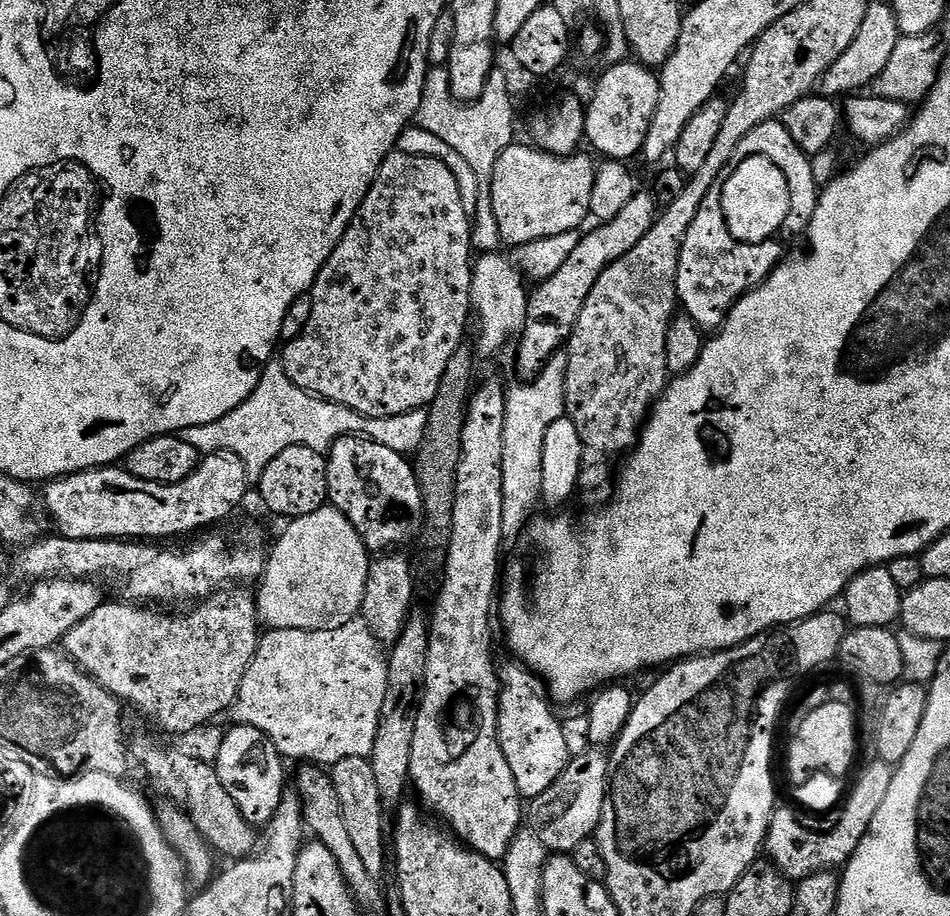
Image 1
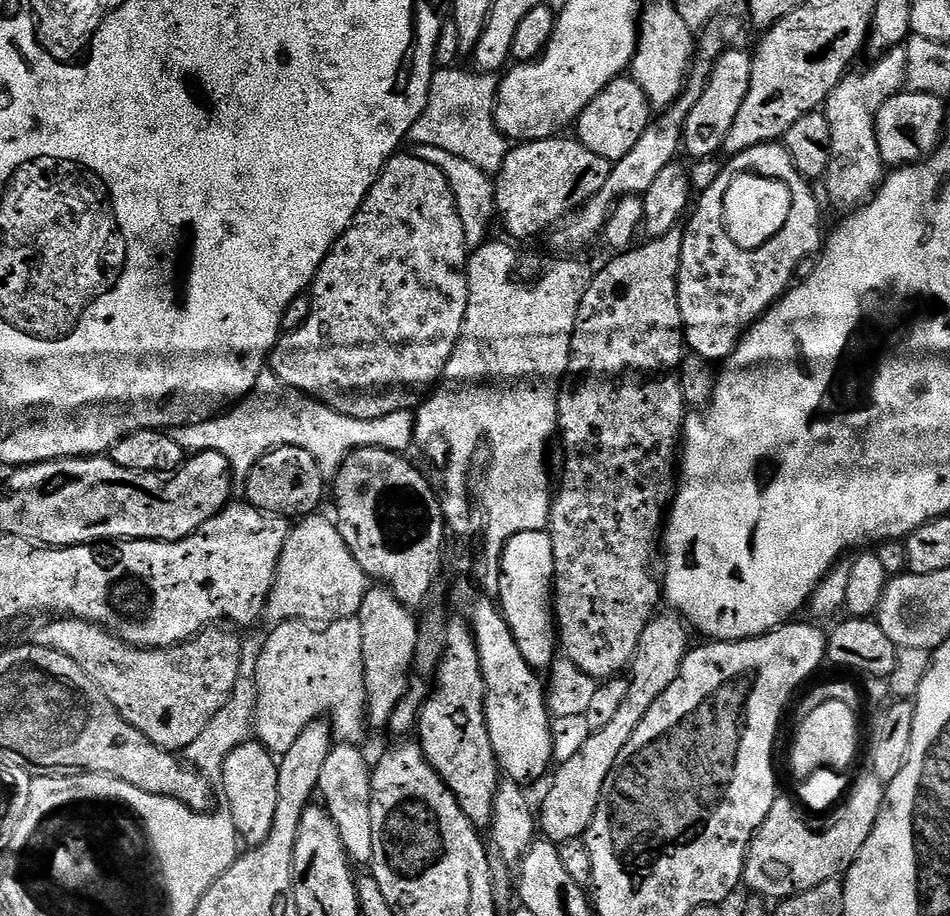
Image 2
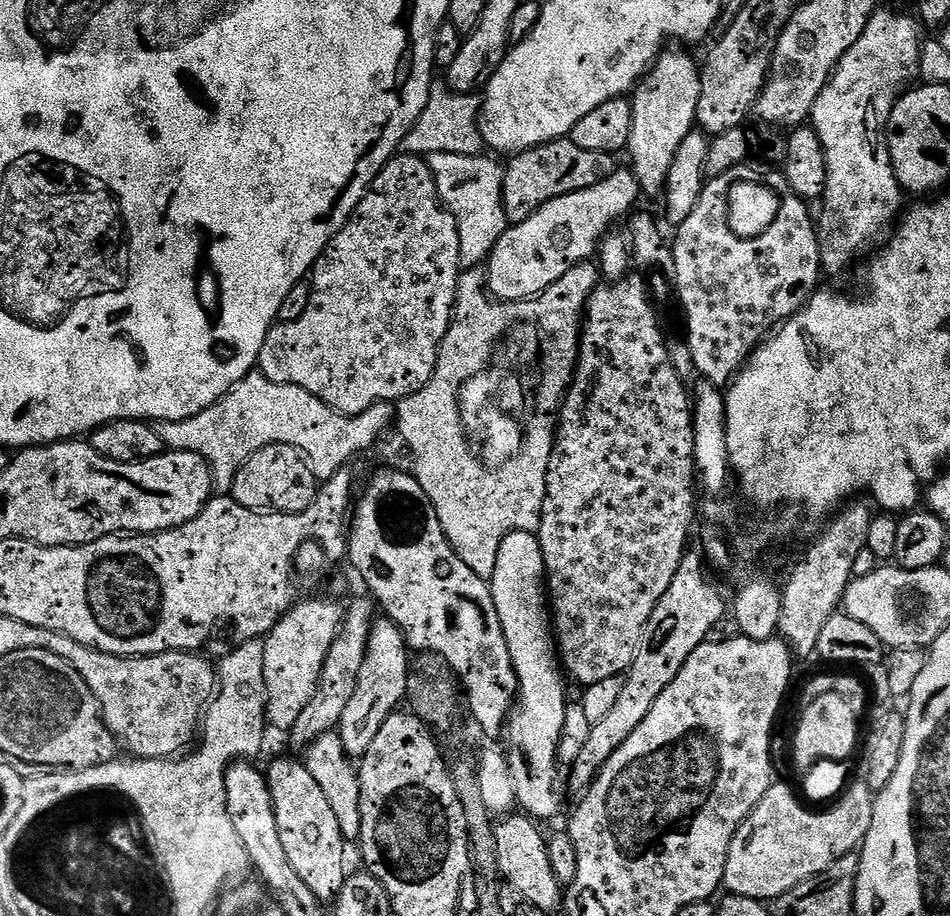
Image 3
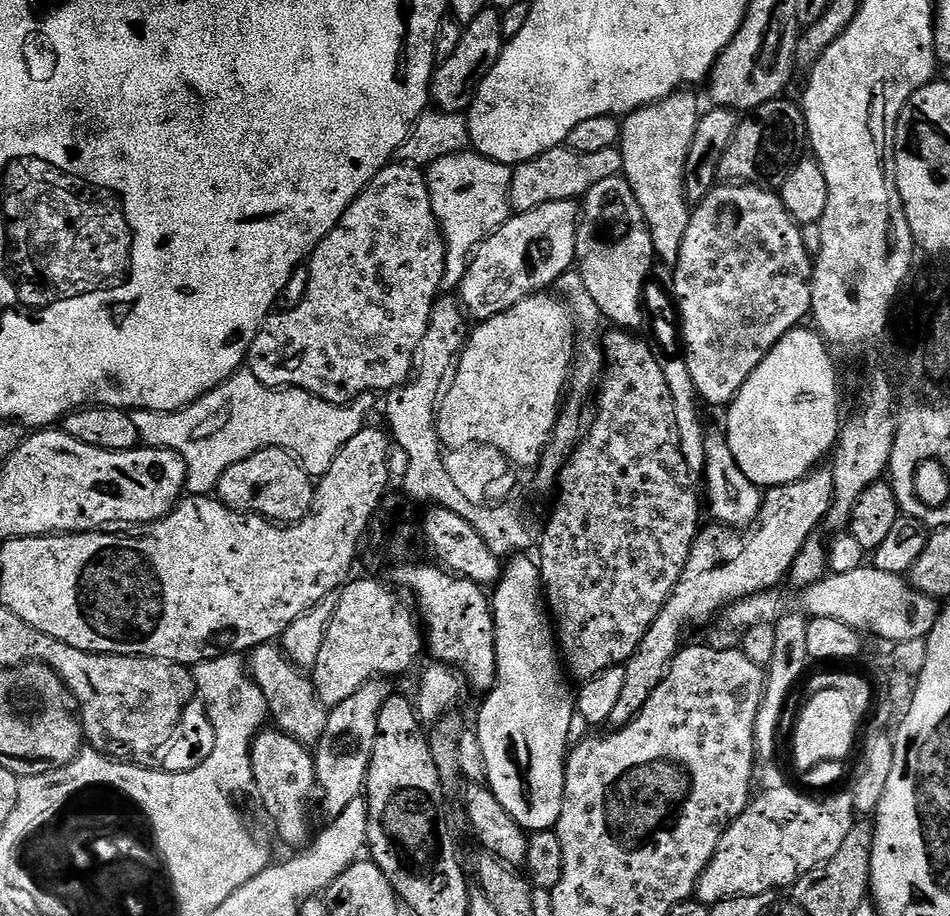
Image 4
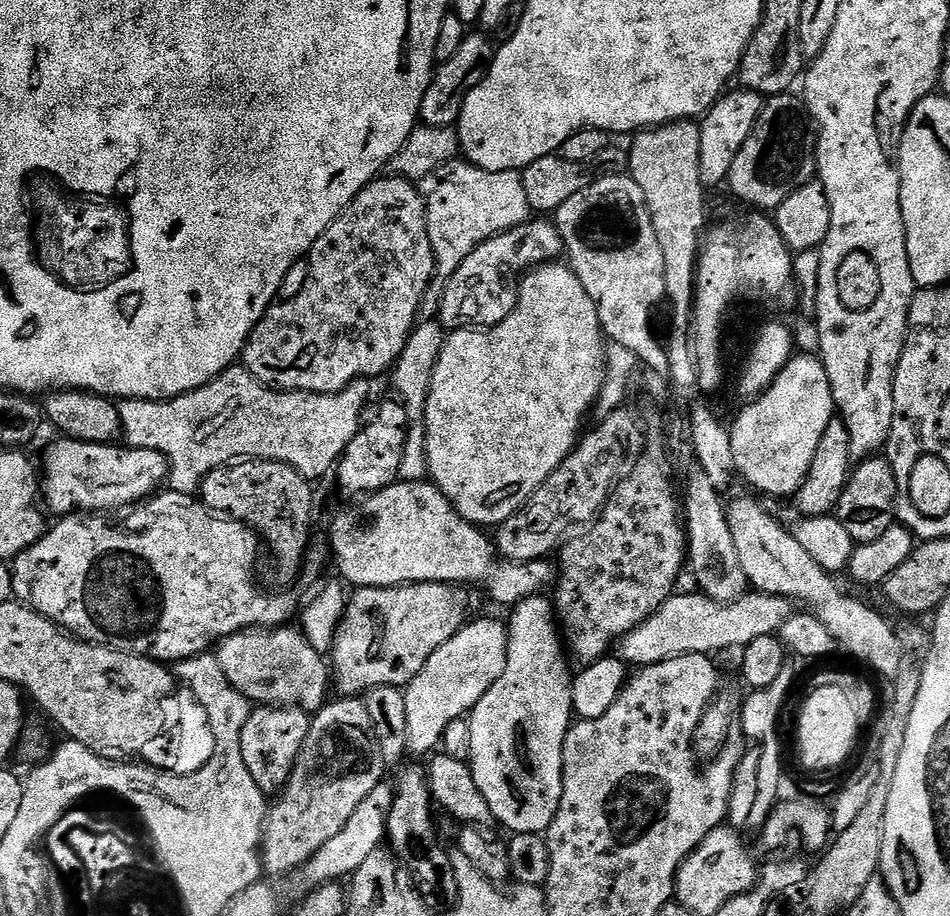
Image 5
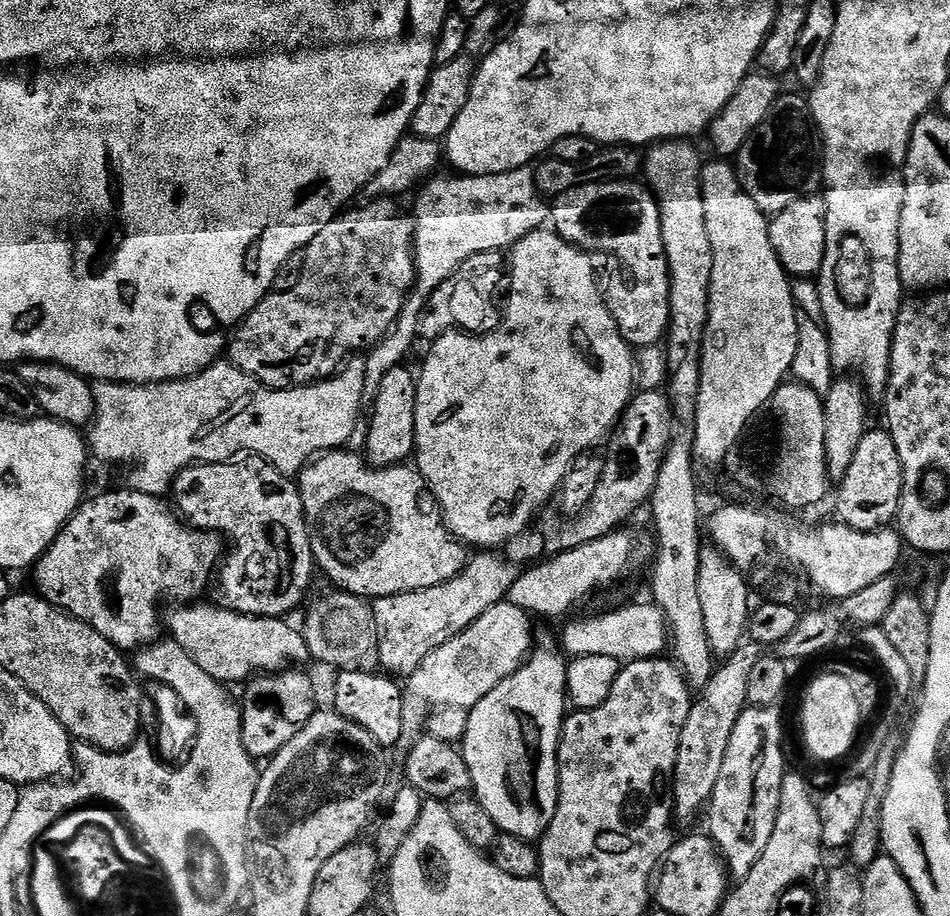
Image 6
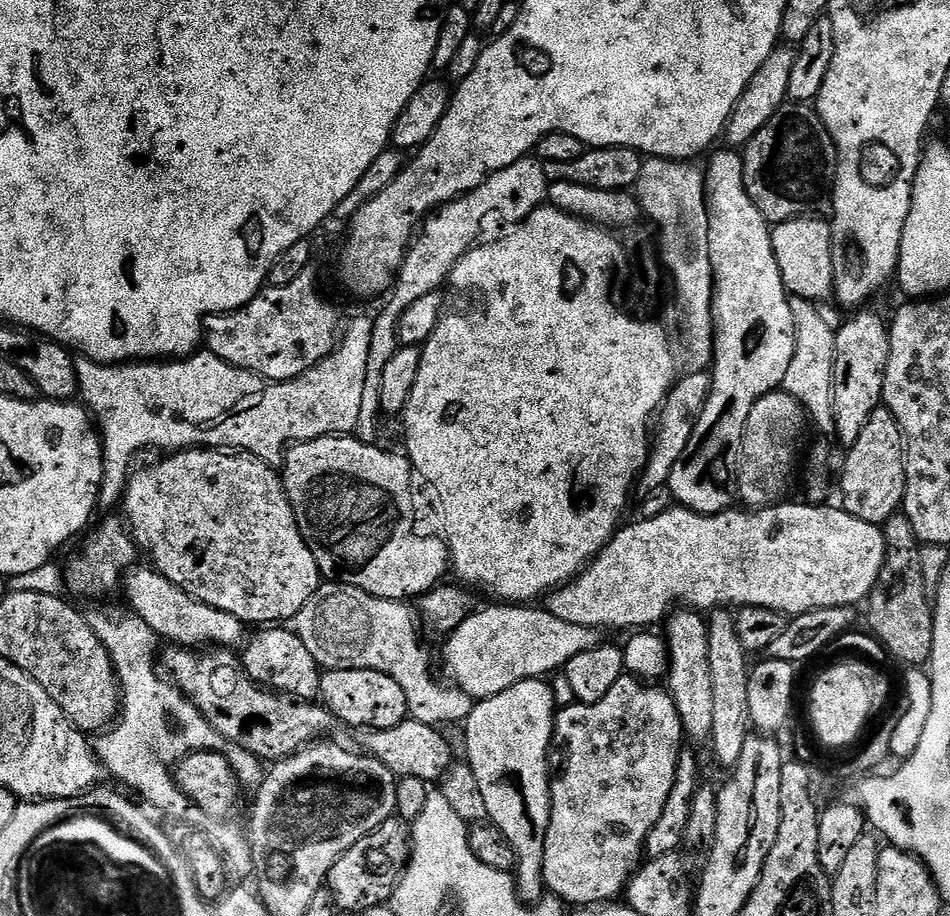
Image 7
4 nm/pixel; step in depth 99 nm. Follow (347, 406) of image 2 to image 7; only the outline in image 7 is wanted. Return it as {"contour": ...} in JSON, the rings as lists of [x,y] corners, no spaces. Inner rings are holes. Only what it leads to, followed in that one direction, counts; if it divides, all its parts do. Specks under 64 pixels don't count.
{"contour":[[[315,267],[302,270],[302,274],[298,274],[298,278],[290,282],[290,286],[261,288],[257,296],[237,312],[205,316],[202,340],[207,351],[222,358],[222,362],[252,372],[256,376],[262,376],[269,382],[297,380],[303,372],[315,368],[318,362],[325,360],[335,350],[338,343],[338,329],[341,327],[340,316],[336,313],[335,306],[320,293],[320,288],[316,285],[316,271]]]}

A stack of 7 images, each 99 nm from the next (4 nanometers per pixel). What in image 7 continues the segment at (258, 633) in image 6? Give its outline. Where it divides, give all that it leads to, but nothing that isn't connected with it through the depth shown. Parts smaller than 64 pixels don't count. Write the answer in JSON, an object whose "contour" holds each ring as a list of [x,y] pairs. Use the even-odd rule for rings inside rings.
{"contour":[[[136,566],[127,573],[122,584],[122,592],[128,595],[127,607],[150,626],[160,636],[161,641],[171,642],[189,650],[204,650],[215,646],[220,650],[236,650],[245,643],[246,626],[234,614],[226,614],[226,610],[214,610],[214,606],[206,606],[198,602],[190,594],[186,594],[174,582],[170,582],[161,572],[151,566]]]}

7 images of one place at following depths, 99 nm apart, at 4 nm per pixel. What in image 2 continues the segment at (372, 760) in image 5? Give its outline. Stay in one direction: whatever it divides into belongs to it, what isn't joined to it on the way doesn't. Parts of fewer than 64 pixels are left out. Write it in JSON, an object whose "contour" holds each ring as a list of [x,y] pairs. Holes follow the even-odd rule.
{"contour":[[[383,586],[369,587],[362,598],[358,615],[362,632],[362,662],[364,663],[365,690],[368,695],[367,723],[374,729],[387,725],[394,706],[408,689],[417,645],[417,617],[413,609],[403,604],[395,594]]]}

